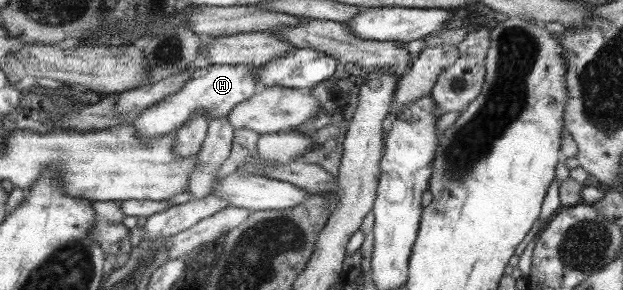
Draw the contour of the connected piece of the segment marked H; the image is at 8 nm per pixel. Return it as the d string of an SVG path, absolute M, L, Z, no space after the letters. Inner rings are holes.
M293 49L255 69L243 65L216 65L197 69L191 78L176 93L157 102L152 109L144 111L133 124L145 140L157 140L180 129L196 112L204 112L209 121L228 116L239 104L254 96L261 88L282 86L299 91L311 90L323 81L330 81L339 62L321 51Z

